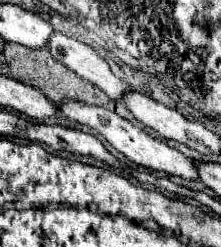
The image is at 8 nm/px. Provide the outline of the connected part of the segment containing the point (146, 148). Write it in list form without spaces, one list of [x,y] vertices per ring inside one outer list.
[[[59,103],[59,107],[61,107],[63,117],[73,119],[73,121],[77,121],[81,125],[89,125],[93,131],[103,135],[117,151],[121,151],[129,161],[135,161],[137,165],[143,165],[143,167],[147,167],[151,171],[163,171],[163,173],[169,173],[169,175],[179,175],[183,179],[191,179],[191,181],[199,179],[193,159],[185,157],[181,151],[169,147],[165,141],[149,135],[147,131],[139,129],[131,121],[119,117],[117,113],[113,113],[113,111],[105,109],[105,107],[89,107],[85,103]]]

